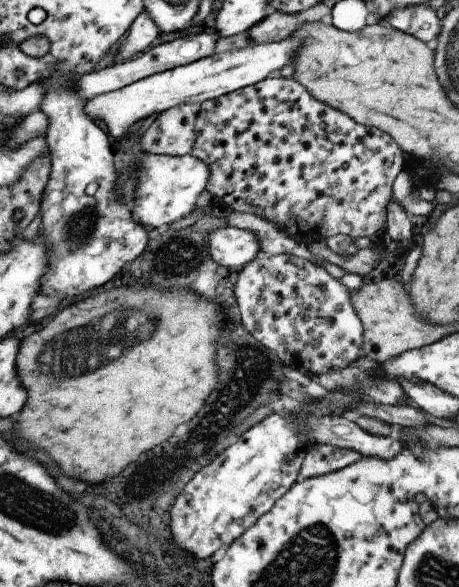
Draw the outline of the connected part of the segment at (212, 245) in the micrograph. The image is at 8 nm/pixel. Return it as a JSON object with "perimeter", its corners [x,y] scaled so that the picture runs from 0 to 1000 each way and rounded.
{"perimeter":[[[492,385],[449,397],[451,428],[475,451],[523,460],[566,431],[564,407],[542,394]]]}

